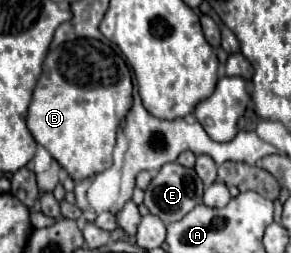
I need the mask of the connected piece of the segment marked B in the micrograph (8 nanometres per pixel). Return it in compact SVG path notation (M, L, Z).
M97 39L69 41L49 51L45 59L29 105L27 127L73 181L83 181L111 167L115 137L131 109L131 99L131 73L121 55Z

